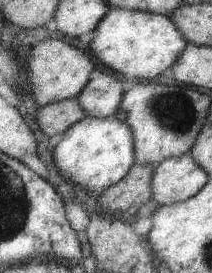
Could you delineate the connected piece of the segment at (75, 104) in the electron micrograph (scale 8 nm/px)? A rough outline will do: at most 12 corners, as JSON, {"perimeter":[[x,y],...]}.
{"perimeter":[[79,98],[50,103],[35,117],[47,137],[88,116]]}

